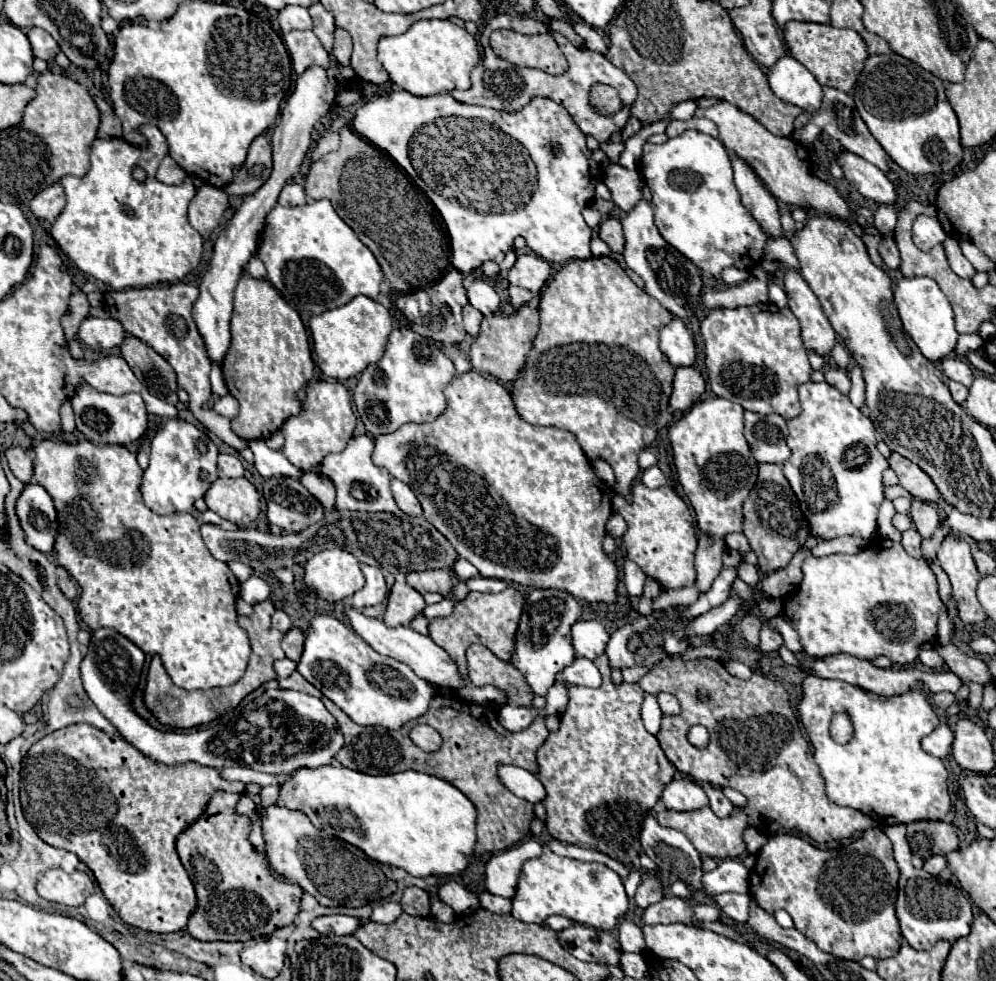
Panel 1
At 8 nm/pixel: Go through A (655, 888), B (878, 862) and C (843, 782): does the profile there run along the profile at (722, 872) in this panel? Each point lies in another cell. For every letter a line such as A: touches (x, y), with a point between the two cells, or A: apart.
A: apart
B: touches (748, 881)
C: apart

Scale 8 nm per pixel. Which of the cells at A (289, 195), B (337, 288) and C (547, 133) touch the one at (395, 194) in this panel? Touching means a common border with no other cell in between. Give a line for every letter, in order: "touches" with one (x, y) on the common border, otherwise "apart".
A: touches (305, 192)
B: touches (353, 232)
C: touches (388, 154)

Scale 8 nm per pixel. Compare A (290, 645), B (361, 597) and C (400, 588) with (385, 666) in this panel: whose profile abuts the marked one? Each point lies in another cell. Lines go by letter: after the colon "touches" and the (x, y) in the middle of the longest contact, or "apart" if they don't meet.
A: touches (303, 647)
B: apart
C: apart

